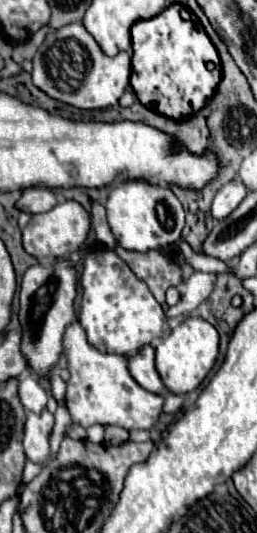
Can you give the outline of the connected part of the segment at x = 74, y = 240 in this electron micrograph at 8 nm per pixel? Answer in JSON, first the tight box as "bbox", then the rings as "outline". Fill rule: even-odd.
{"bbox":[22,200,90,258],"outline":[[[66,200],[58,206],[54,206],[50,212],[34,214],[30,218],[28,226],[22,230],[22,246],[34,258],[46,258],[46,256],[62,258],[62,256],[68,256],[68,254],[76,252],[78,248],[82,248],[82,244],[88,238],[88,230],[90,230],[88,212],[78,202]]]}

